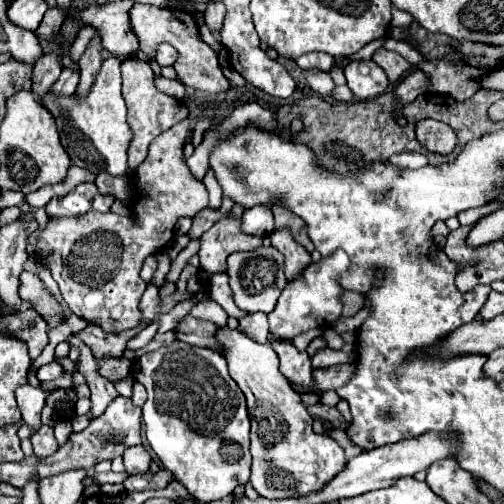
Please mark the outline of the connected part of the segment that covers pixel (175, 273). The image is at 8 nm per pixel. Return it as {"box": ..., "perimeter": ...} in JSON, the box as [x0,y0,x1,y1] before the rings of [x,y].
{"box":[166,240,198,283],"perimeter":[[[190,240],[190,244],[172,260],[172,268],[170,268],[168,276],[166,276],[166,282],[176,283],[180,272],[182,272],[182,268],[188,264],[188,260],[190,260],[196,252],[198,252],[198,240]]]}

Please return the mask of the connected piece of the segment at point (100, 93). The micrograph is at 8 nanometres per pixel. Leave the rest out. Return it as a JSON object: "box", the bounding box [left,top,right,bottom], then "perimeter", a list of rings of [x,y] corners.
{"box":[40,58,132,176],"perimeter":[[[108,58],[102,62],[96,80],[90,86],[90,96],[54,96],[52,90],[40,100],[44,108],[54,116],[56,128],[64,150],[68,152],[72,164],[80,168],[106,170],[110,174],[124,176],[128,170],[128,142],[132,138],[126,124],[126,104],[120,94],[120,62]]]}

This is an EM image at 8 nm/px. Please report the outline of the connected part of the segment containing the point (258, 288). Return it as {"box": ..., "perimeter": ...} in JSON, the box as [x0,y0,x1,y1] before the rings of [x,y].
{"box":[228,246,284,314],"perimeter":[[[262,246],[254,252],[236,252],[228,256],[228,276],[230,276],[230,288],[234,292],[234,302],[238,308],[242,308],[244,312],[252,314],[252,312],[272,312],[284,286],[284,262],[282,256],[278,254],[278,250],[274,250],[274,246]]]}

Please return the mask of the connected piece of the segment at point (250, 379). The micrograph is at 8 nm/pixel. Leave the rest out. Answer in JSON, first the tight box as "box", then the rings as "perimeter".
{"box":[216,326,346,498],"perimeter":[[[226,326],[218,330],[216,338],[224,346],[224,358],[228,360],[228,372],[232,374],[234,382],[240,386],[248,400],[248,414],[252,420],[252,474],[250,474],[250,484],[254,490],[264,496],[264,498],[298,498],[306,496],[310,492],[320,490],[326,482],[330,482],[340,470],[346,466],[344,450],[338,446],[336,440],[332,440],[326,434],[316,434],[312,430],[314,418],[308,414],[306,404],[302,402],[302,396],[296,394],[288,380],[280,374],[278,370],[278,358],[276,352],[272,350],[270,344],[258,344],[252,342],[250,338],[244,338],[238,330],[228,330]]]}

